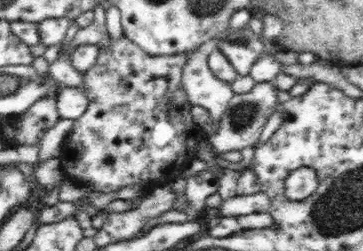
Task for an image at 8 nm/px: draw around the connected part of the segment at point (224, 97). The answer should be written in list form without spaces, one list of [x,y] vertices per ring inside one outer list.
[[[217,39],[198,46],[190,53],[181,76],[189,104],[205,108],[209,113],[210,120],[204,125],[207,134],[215,133],[221,117],[226,114],[231,99],[236,95],[232,86],[213,75],[207,66],[207,59],[216,48]]]

